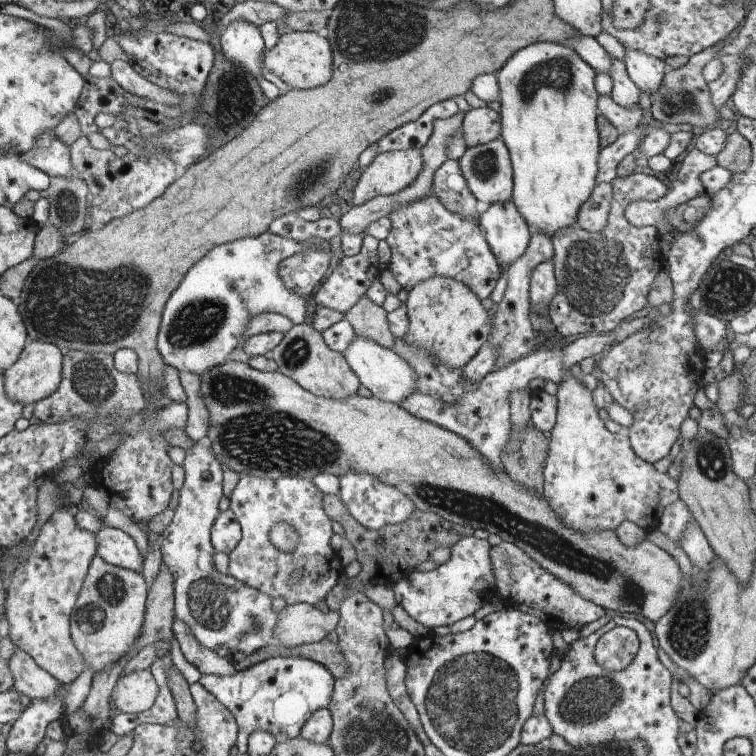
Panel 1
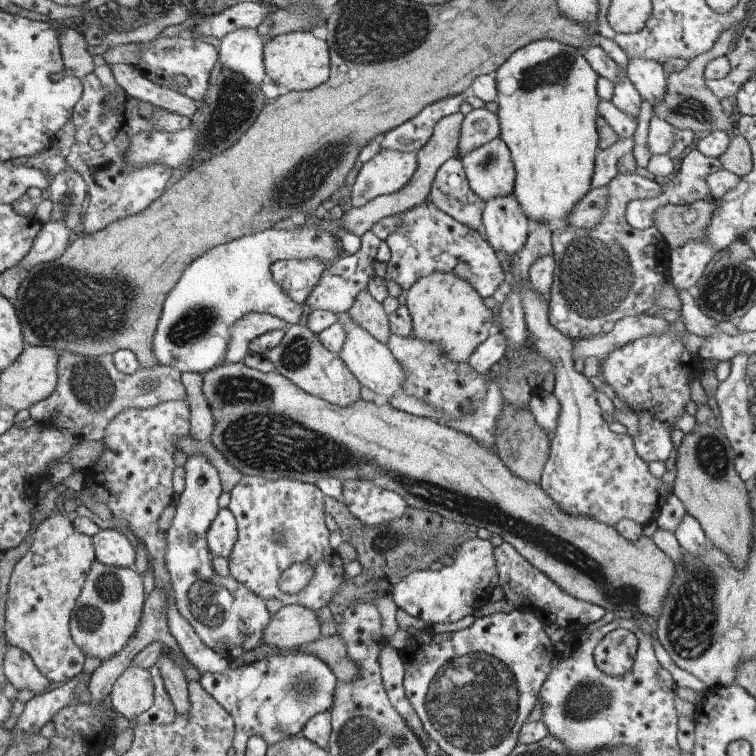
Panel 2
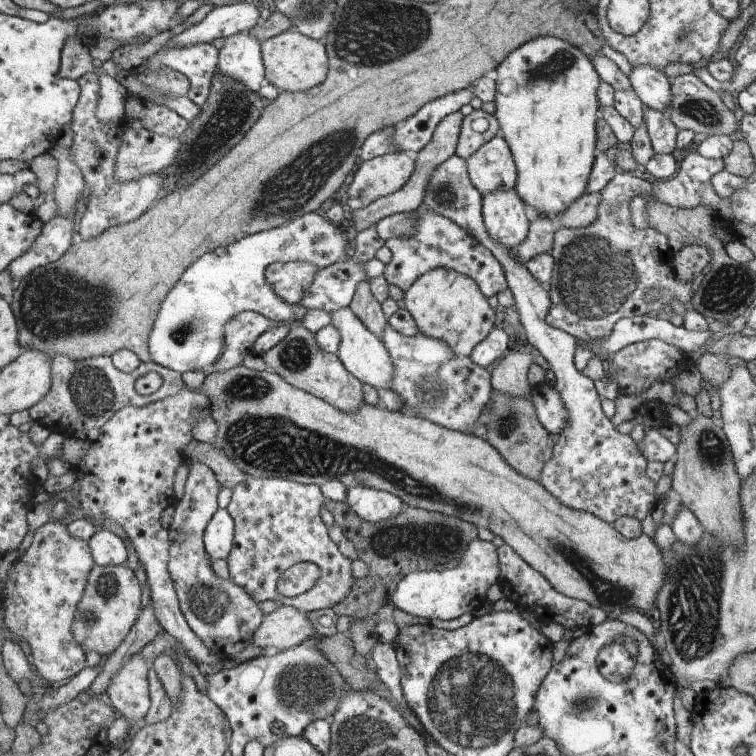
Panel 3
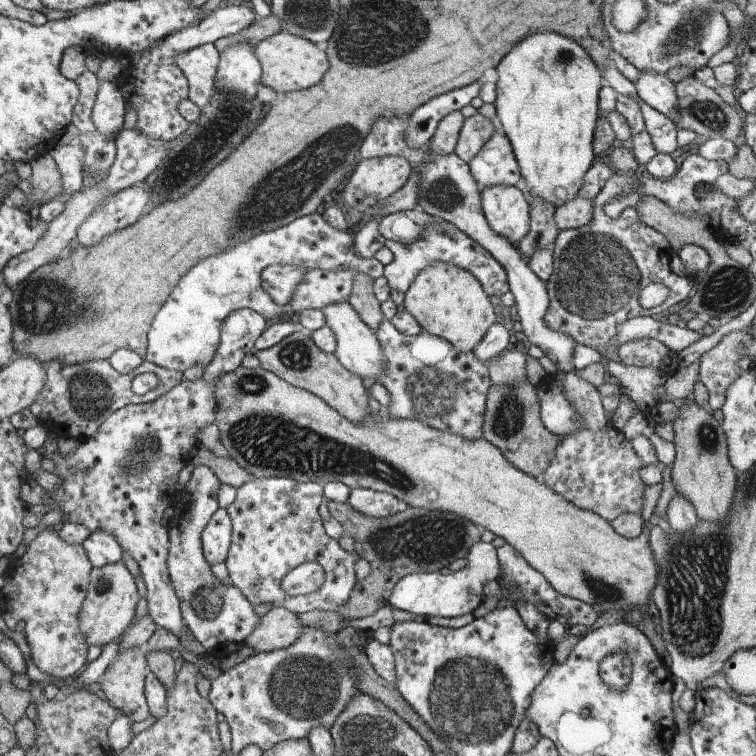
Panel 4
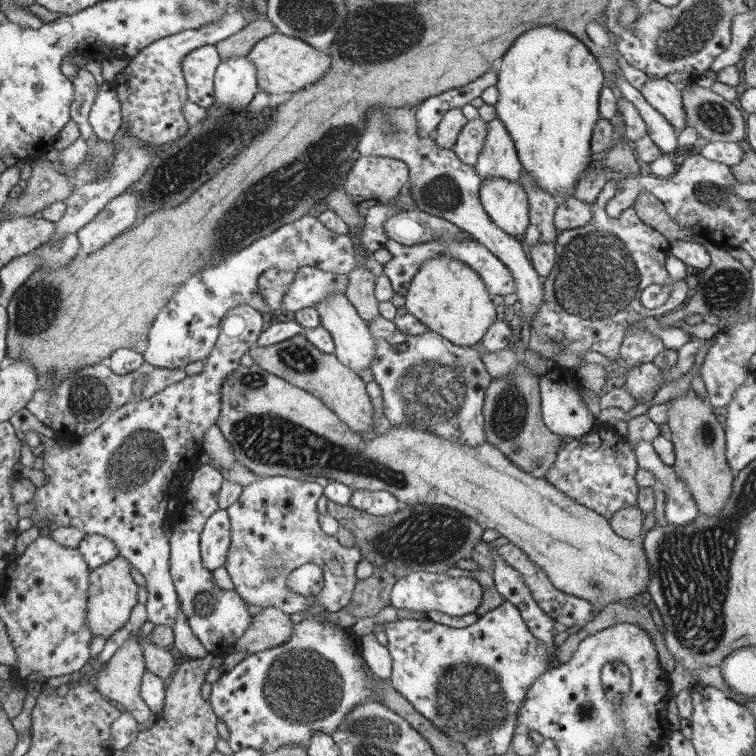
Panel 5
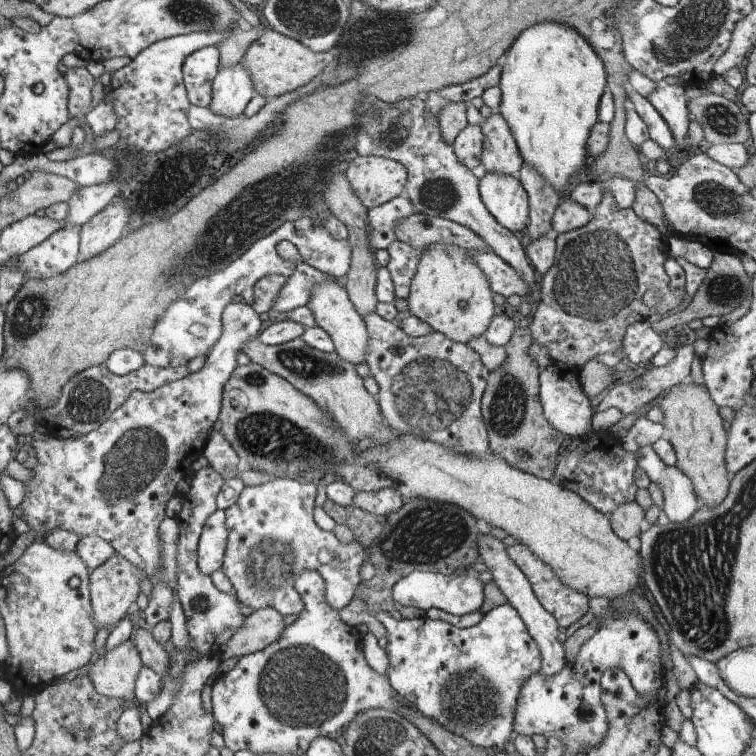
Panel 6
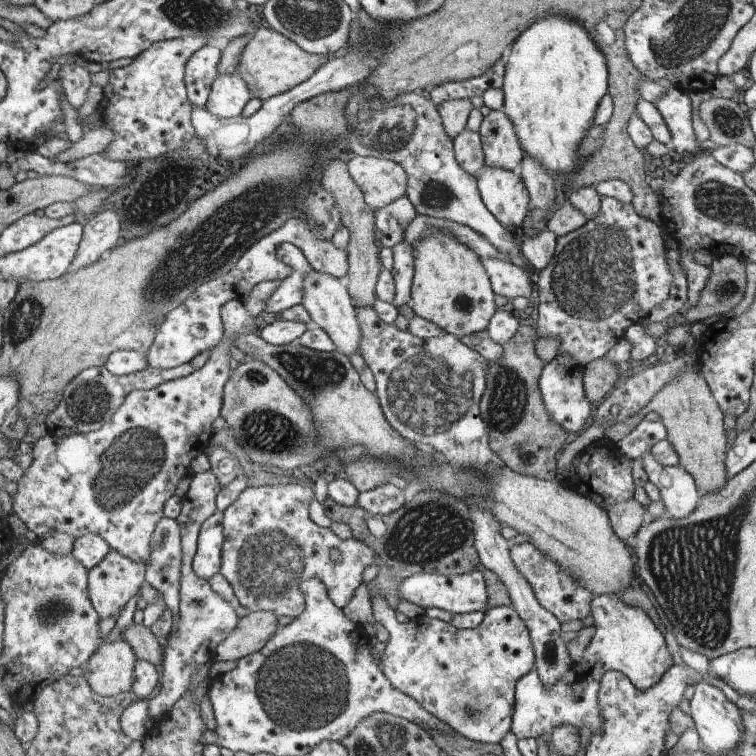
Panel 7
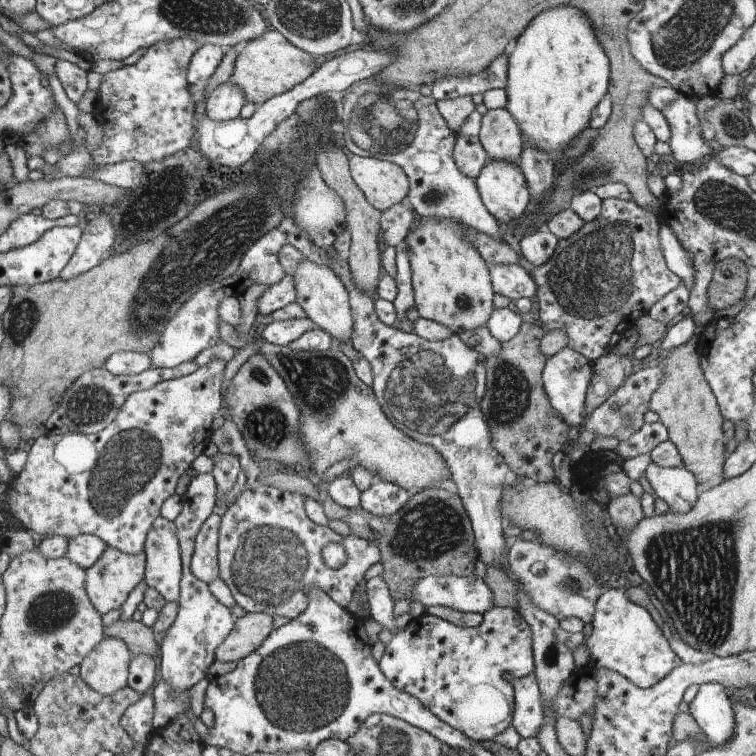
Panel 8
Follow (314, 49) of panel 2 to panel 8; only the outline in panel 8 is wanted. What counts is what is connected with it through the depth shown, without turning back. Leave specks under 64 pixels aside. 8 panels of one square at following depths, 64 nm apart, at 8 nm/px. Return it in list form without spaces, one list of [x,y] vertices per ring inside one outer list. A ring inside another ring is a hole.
[[[275,31],[264,32],[262,36],[250,40],[236,60],[234,74],[230,82],[244,90],[248,102],[260,106],[276,95],[283,94],[292,87],[304,83],[314,72],[314,60],[306,52],[298,50],[282,33]]]

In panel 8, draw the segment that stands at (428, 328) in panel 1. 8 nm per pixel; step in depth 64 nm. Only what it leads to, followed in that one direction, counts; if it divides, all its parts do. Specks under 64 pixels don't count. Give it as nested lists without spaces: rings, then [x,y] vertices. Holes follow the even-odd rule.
[[[416,217],[403,242],[406,242],[406,250],[408,250],[408,256],[411,257],[415,307],[420,317],[438,322],[450,328],[450,332],[458,336],[464,331],[487,326],[494,312],[492,298],[494,298],[495,290],[492,290],[491,274],[488,274],[487,262],[468,240],[466,227],[446,218]]]

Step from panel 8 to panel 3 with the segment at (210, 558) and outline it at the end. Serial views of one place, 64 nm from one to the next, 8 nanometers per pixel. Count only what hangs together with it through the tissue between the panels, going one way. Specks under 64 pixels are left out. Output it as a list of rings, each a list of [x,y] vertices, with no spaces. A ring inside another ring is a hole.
[[[220,508],[216,512],[204,532],[203,540],[213,563],[216,560],[227,560],[235,544],[235,518],[228,513],[227,508]]]

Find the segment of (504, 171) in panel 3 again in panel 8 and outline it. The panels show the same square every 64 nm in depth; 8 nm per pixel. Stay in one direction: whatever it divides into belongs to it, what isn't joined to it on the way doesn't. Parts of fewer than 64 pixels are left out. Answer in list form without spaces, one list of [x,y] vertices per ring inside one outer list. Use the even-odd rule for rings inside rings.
[[[488,109],[482,115],[479,138],[489,155],[488,160],[519,164],[524,142],[520,128],[508,110]]]

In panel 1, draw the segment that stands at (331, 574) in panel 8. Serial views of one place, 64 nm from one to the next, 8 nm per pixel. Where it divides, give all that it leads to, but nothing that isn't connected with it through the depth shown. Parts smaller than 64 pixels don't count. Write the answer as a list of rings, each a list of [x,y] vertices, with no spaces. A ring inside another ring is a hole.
[[[244,475],[236,484],[229,499],[230,510],[235,513],[243,528],[243,539],[240,540],[235,551],[230,552],[229,555],[229,576],[251,588],[264,592],[264,594],[268,594],[272,599],[284,598],[288,605],[307,603],[318,606],[320,600],[324,600],[324,596],[334,588],[334,584],[336,584],[336,580],[340,578],[340,572],[342,572],[342,566],[340,566],[340,570],[334,566],[334,572],[332,572],[332,566],[330,566],[330,560],[332,560],[332,548],[330,548],[332,526],[330,526],[328,516],[322,510],[322,492],[314,486],[312,480],[298,476],[270,478]],[[282,520],[292,524],[300,537],[294,552],[282,552],[270,540],[272,526],[282,522]],[[326,572],[332,572],[332,582],[316,582],[316,576],[322,578],[322,574],[326,574]]]

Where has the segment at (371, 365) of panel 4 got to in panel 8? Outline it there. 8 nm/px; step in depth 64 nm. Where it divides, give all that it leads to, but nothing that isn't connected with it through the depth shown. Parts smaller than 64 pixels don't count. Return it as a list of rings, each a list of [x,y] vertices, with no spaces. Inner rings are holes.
[[[308,259],[302,260],[293,274],[296,284],[296,303],[302,306],[307,318],[312,320],[317,328],[328,332],[336,343],[352,340],[355,318],[352,317],[350,294],[340,278],[331,268],[314,264]]]

